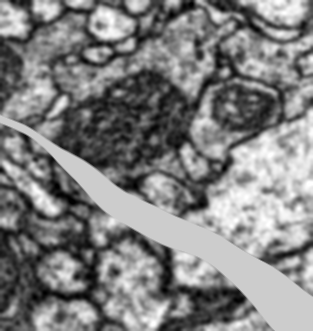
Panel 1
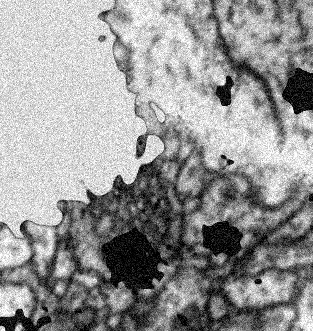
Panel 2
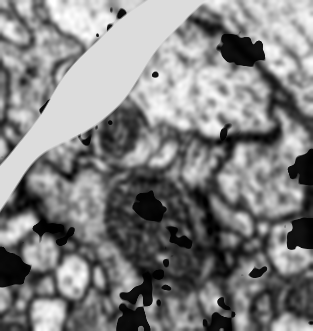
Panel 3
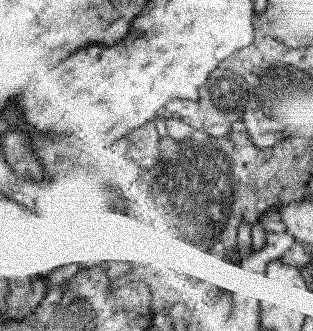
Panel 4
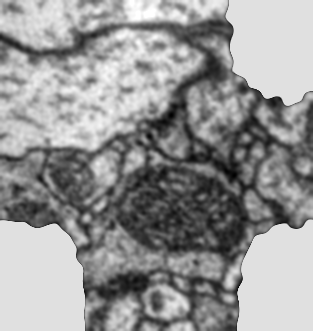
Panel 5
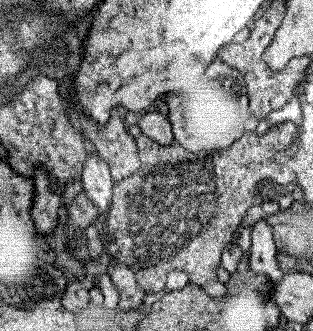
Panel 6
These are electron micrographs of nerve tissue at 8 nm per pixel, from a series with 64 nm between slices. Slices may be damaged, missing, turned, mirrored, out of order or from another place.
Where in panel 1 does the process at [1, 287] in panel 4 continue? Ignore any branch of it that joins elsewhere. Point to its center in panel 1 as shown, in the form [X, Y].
[56, 270]

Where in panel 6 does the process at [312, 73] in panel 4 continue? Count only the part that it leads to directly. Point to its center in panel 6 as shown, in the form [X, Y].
[268, 91]

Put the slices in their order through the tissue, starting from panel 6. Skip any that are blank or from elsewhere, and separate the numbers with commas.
6, 1, 3, 5, 2, 4

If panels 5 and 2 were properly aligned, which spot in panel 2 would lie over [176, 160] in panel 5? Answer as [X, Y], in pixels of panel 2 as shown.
[177, 187]

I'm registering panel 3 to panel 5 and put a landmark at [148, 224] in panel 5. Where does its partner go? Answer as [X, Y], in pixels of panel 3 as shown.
[123, 214]

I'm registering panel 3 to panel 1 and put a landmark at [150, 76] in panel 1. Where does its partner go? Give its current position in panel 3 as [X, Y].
[110, 222]

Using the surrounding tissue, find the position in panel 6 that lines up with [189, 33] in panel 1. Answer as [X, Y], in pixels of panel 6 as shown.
[267, 179]

